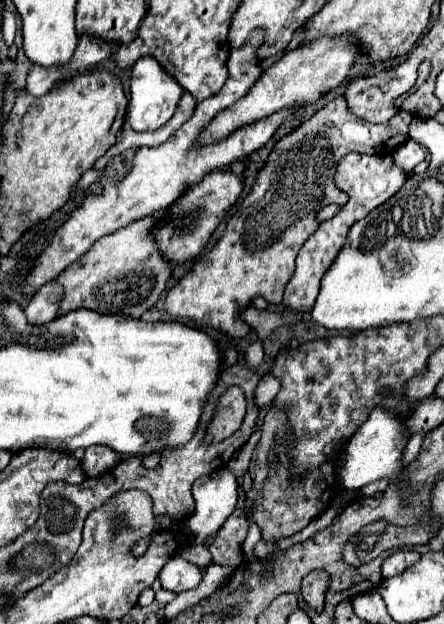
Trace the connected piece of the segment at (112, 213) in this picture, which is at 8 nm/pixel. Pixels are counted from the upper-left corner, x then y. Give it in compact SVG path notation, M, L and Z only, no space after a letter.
M253 47L231 49L231 59L227 59L227 71L229 71L229 77L227 77L227 83L223 85L223 89L217 95L213 95L211 99L197 103L193 117L189 121L185 121L165 143L161 143L157 147L139 147L137 149L137 153L133 157L133 167L125 175L123 181L109 183L109 185L103 187L103 191L99 195L87 195L85 197L81 207L77 207L69 215L69 219L53 233L51 243L41 251L41 255L35 259L35 265L31 267L29 275L19 283L19 287L25 295L33 295L33 293L39 291L41 285L57 279L61 271L65 271L73 261L77 261L81 255L85 255L89 251L89 247L97 239L101 239L103 235L111 235L117 229L125 227L127 223L133 223L133 221L145 217L145 215L151 215L151 213L155 213L163 207L169 207L191 185L199 183L213 169L223 169L223 167L231 165L233 161L249 157L251 153L261 149L273 137L275 129L289 115L295 113L291 109L285 109L285 111L279 111L279 113L267 117L267 119L261 119L261 121L249 125L249 127L237 129L233 135L229 135L229 139L223 139L221 143L203 145L203 147L195 145L203 127L221 109L233 105L237 99L247 95L247 91L259 79L261 67L259 67L259 61L255 59L255 49Z

